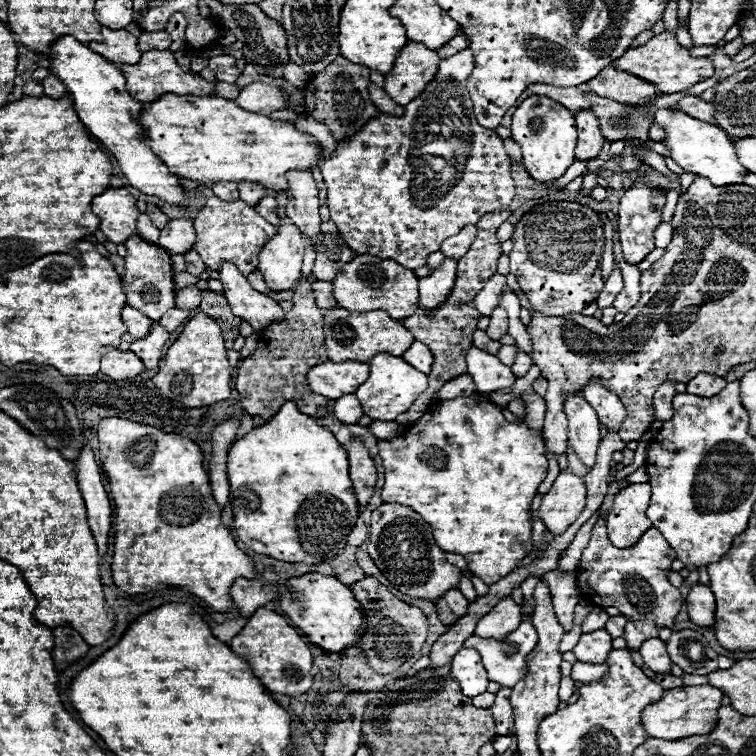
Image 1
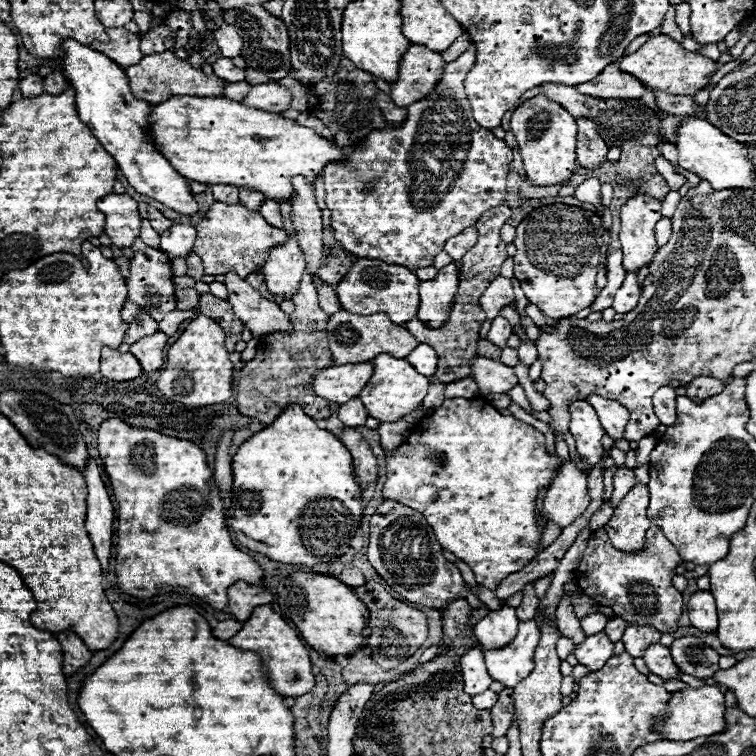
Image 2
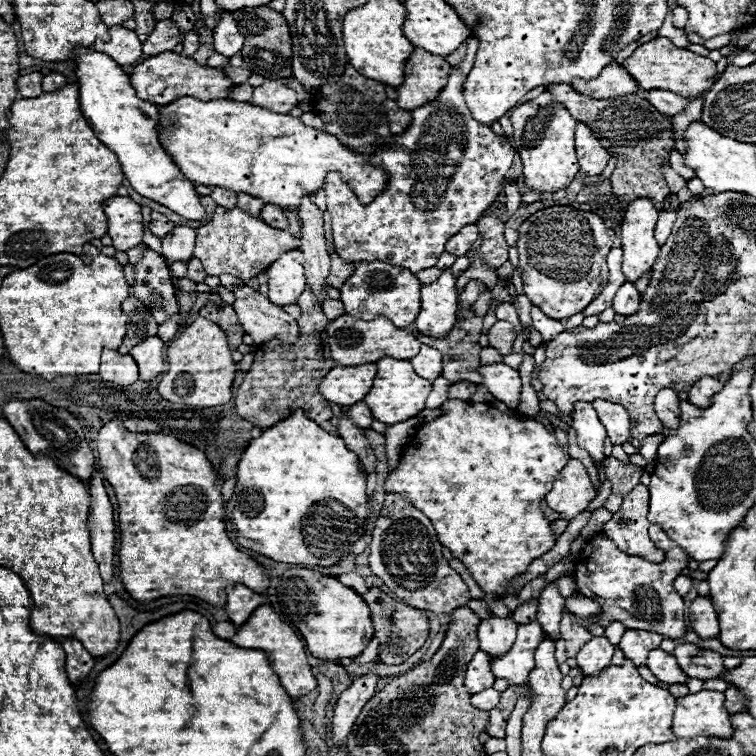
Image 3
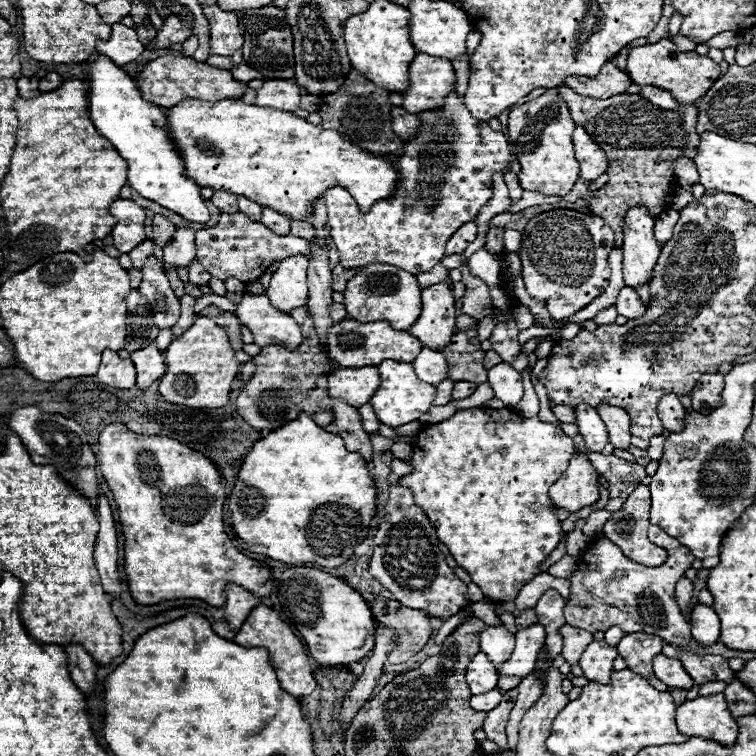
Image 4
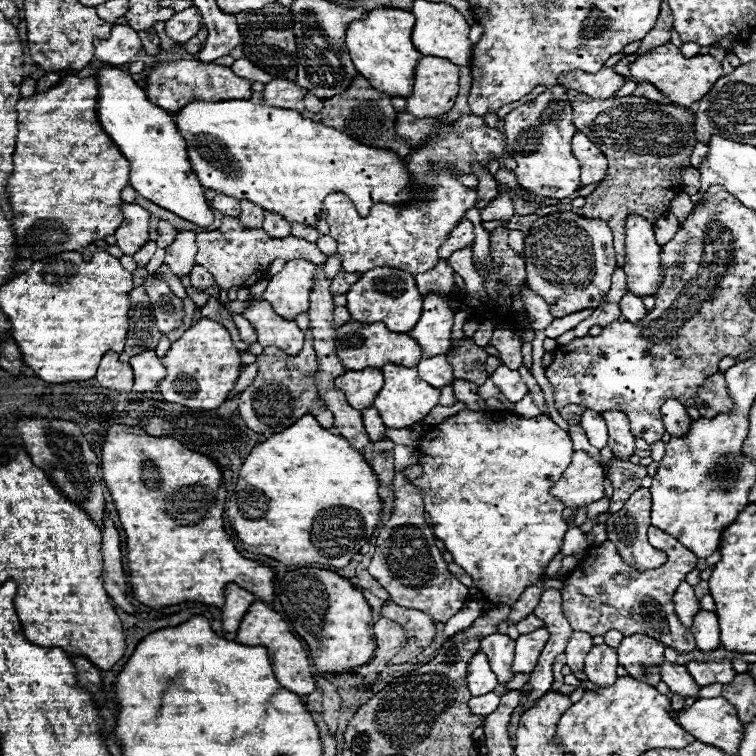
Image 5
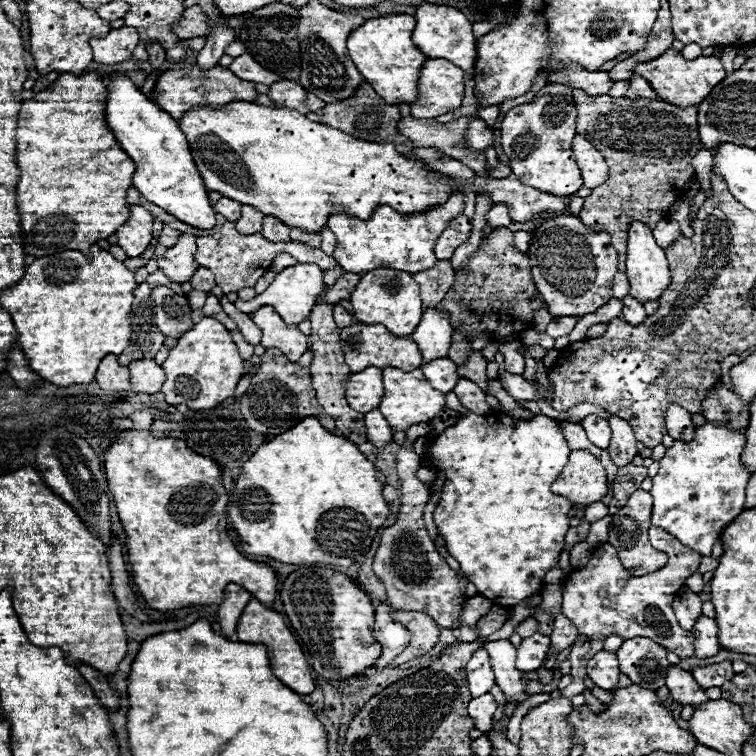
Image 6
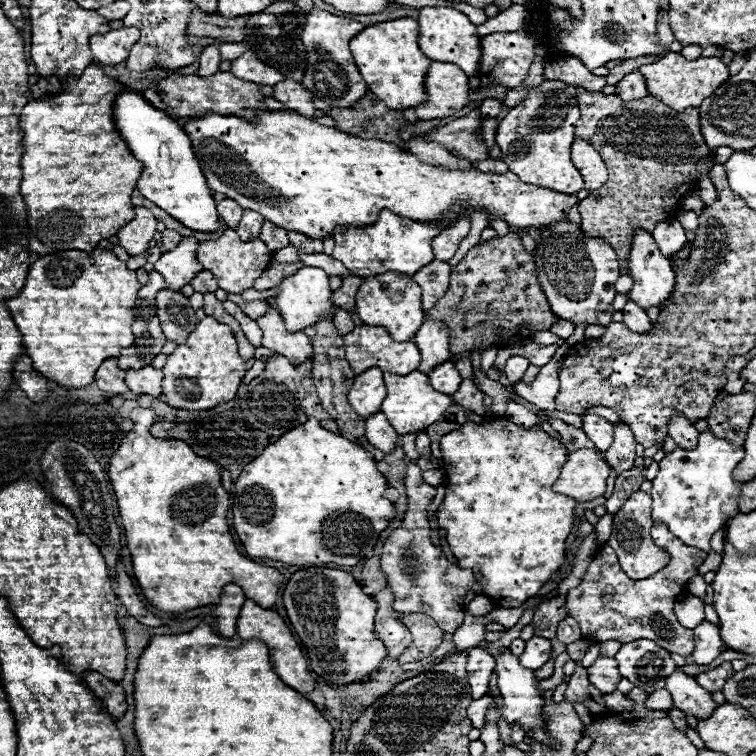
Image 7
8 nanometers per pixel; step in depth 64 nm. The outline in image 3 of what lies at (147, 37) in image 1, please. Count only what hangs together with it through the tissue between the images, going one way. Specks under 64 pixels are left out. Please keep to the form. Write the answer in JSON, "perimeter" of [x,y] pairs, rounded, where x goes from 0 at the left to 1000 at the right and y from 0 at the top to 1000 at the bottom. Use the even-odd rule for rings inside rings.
{"perimeter":[[[212,26],[206,32],[206,40],[196,48],[196,53],[188,58],[190,71],[204,74],[212,69],[225,69],[233,58],[241,56],[241,42],[228,26]]]}

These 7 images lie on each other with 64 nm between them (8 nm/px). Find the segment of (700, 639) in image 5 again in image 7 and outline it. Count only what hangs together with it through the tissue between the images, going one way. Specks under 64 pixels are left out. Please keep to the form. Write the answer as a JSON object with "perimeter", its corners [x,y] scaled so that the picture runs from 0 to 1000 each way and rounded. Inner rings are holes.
{"perimeter":[[[931,820],[918,831],[918,878],[937,881],[944,870],[950,870],[955,854],[958,852],[952,844],[952,833],[944,825]]]}

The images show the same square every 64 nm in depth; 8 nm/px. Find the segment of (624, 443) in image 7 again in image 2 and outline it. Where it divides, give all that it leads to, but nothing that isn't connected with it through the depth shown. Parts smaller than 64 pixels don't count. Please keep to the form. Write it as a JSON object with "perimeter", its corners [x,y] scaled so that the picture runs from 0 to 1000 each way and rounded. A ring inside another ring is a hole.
{"perimeter":[[[778,524],[778,532],[786,537],[786,542],[791,545],[791,553],[802,569],[802,574],[810,582],[825,582],[825,569],[831,561],[831,542],[815,532],[815,529],[804,529],[796,524]]]}

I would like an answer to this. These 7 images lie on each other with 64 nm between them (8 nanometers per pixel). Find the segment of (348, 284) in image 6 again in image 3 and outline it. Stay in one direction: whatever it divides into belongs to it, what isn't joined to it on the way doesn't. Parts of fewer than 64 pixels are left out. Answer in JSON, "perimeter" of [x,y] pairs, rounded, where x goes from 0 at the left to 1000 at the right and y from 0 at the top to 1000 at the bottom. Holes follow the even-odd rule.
{"perimeter":[[[439,336],[437,341],[439,341],[439,357],[437,357],[437,365],[434,365],[434,376],[439,381],[450,381],[466,365],[471,352],[468,349],[455,349],[447,336]]]}

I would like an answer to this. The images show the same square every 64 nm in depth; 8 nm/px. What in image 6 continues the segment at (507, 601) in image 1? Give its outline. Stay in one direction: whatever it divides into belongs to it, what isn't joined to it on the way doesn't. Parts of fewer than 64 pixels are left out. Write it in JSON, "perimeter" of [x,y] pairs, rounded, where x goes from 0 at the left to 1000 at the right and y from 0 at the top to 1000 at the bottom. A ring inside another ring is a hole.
{"perimeter":[[[656,847],[643,849],[640,857],[648,865],[651,884],[656,892],[656,905],[669,918],[672,929],[680,929],[683,934],[698,923],[696,907],[698,899],[693,897],[693,889],[683,884],[683,857],[672,847]]]}

